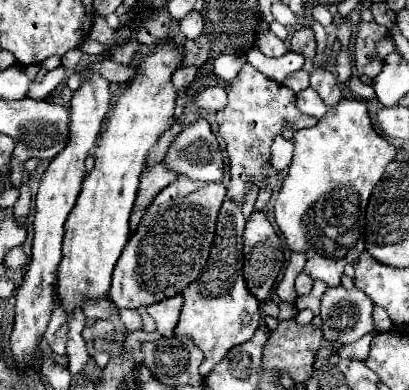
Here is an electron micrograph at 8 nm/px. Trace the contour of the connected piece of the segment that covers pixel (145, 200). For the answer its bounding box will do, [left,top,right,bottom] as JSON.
[129,164,177,234]

